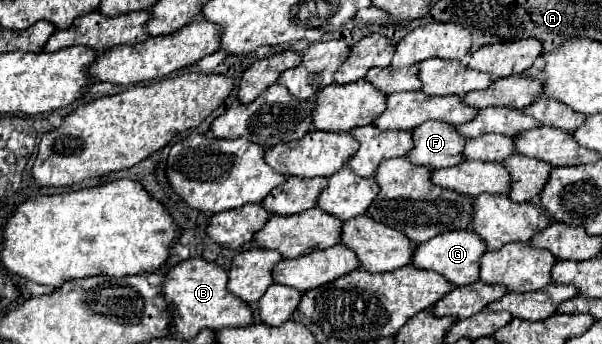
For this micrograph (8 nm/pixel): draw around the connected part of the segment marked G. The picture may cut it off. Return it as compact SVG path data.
M452 230L428 240L426 244L418 244L414 252L414 264L424 270L434 270L442 274L448 282L456 286L468 286L480 278L480 258L488 250L486 242L472 230Z

